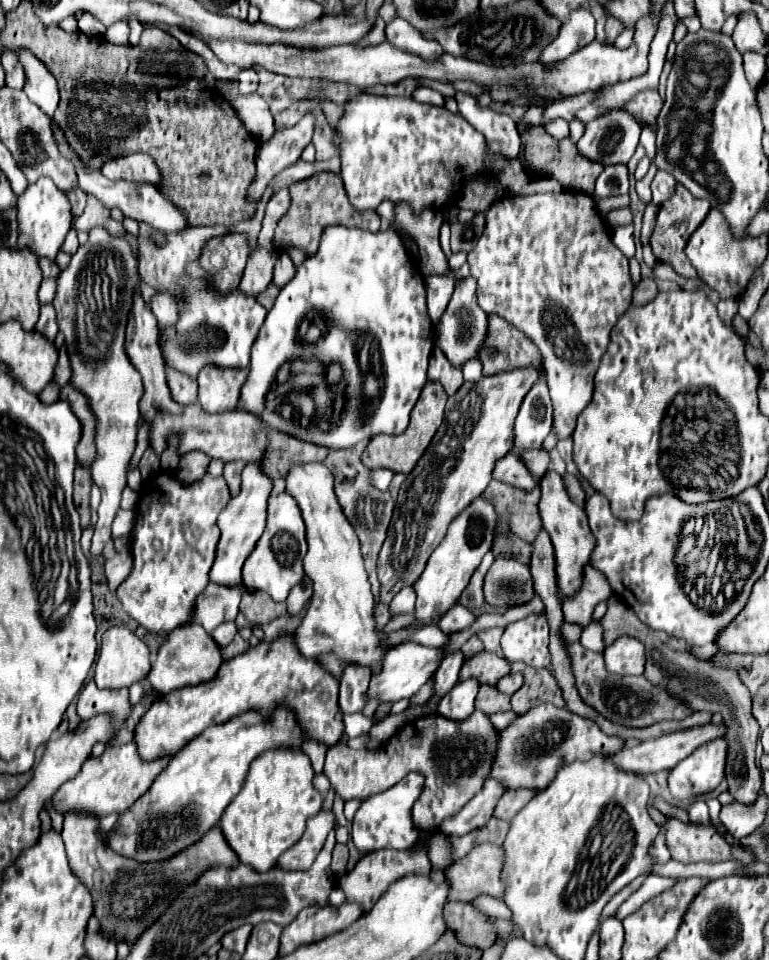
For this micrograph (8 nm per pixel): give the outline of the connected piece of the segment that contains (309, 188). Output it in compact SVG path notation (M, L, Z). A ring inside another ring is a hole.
M322 172L322 174L314 174L308 180L296 182L290 186L290 196L292 196L292 206L286 212L286 216L280 218L276 234L274 234L274 244L278 250L284 250L286 246L296 246L296 248L306 250L308 254L314 254L316 248L320 246L322 230L328 228L330 224L358 226L358 228L364 228L370 232L380 230L380 216L376 212L372 212L372 214L356 212L356 208L352 208L352 204L348 204L342 180L336 174Z

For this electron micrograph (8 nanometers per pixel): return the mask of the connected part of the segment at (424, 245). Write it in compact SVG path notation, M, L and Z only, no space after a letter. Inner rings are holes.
M408 204L394 206L394 226L400 234L412 238L418 244L418 262L424 277L448 272L448 260L438 242L442 222L444 216L438 208L428 208L428 212L416 216Z

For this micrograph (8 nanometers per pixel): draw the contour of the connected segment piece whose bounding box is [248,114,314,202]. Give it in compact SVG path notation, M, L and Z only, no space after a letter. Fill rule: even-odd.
M306 114L294 128L278 130L268 142L262 142L262 150L258 150L258 176L248 190L248 200L258 200L268 182L300 158L302 150L312 142L312 134L314 116Z

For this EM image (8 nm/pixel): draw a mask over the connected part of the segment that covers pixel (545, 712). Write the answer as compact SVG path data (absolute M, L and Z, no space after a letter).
M540 704L536 708L530 708L526 714L518 716L508 728L500 730L500 740L496 746L496 760L492 760L492 772L488 778L504 784L504 790L516 790L516 788L530 788L534 792L542 792L548 788L548 784L554 780L554 774L560 766L570 764L574 760L590 760L594 754L602 752L618 752L622 748L620 738L606 736L592 720L572 714L566 708L556 708L554 704Z

